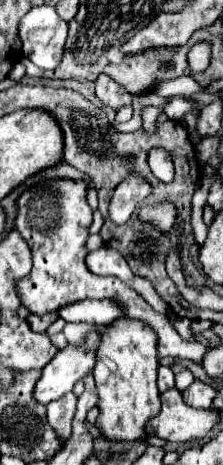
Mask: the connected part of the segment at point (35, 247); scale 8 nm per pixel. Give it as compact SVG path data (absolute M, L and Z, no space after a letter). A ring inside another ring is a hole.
M53 180L47 186L33 188L39 194L31 194L31 190L25 190L19 204L19 216L17 216L17 232L25 238L33 252L33 270L29 276L19 280L17 290L21 294L23 306L27 306L33 314L43 316L49 312L57 312L63 306L69 306L79 300L103 300L113 298L125 304L125 316L143 320L149 324L157 336L159 336L159 358L187 358L201 362L201 358L207 352L207 346L201 342L187 342L183 340L177 330L171 326L167 316L157 314L135 290L131 290L127 284L123 284L119 278L113 276L93 276L85 266L87 250L85 240L89 236L89 224L93 210L89 208L85 200L87 182L73 182L73 180ZM45 192L45 194L41 194Z

